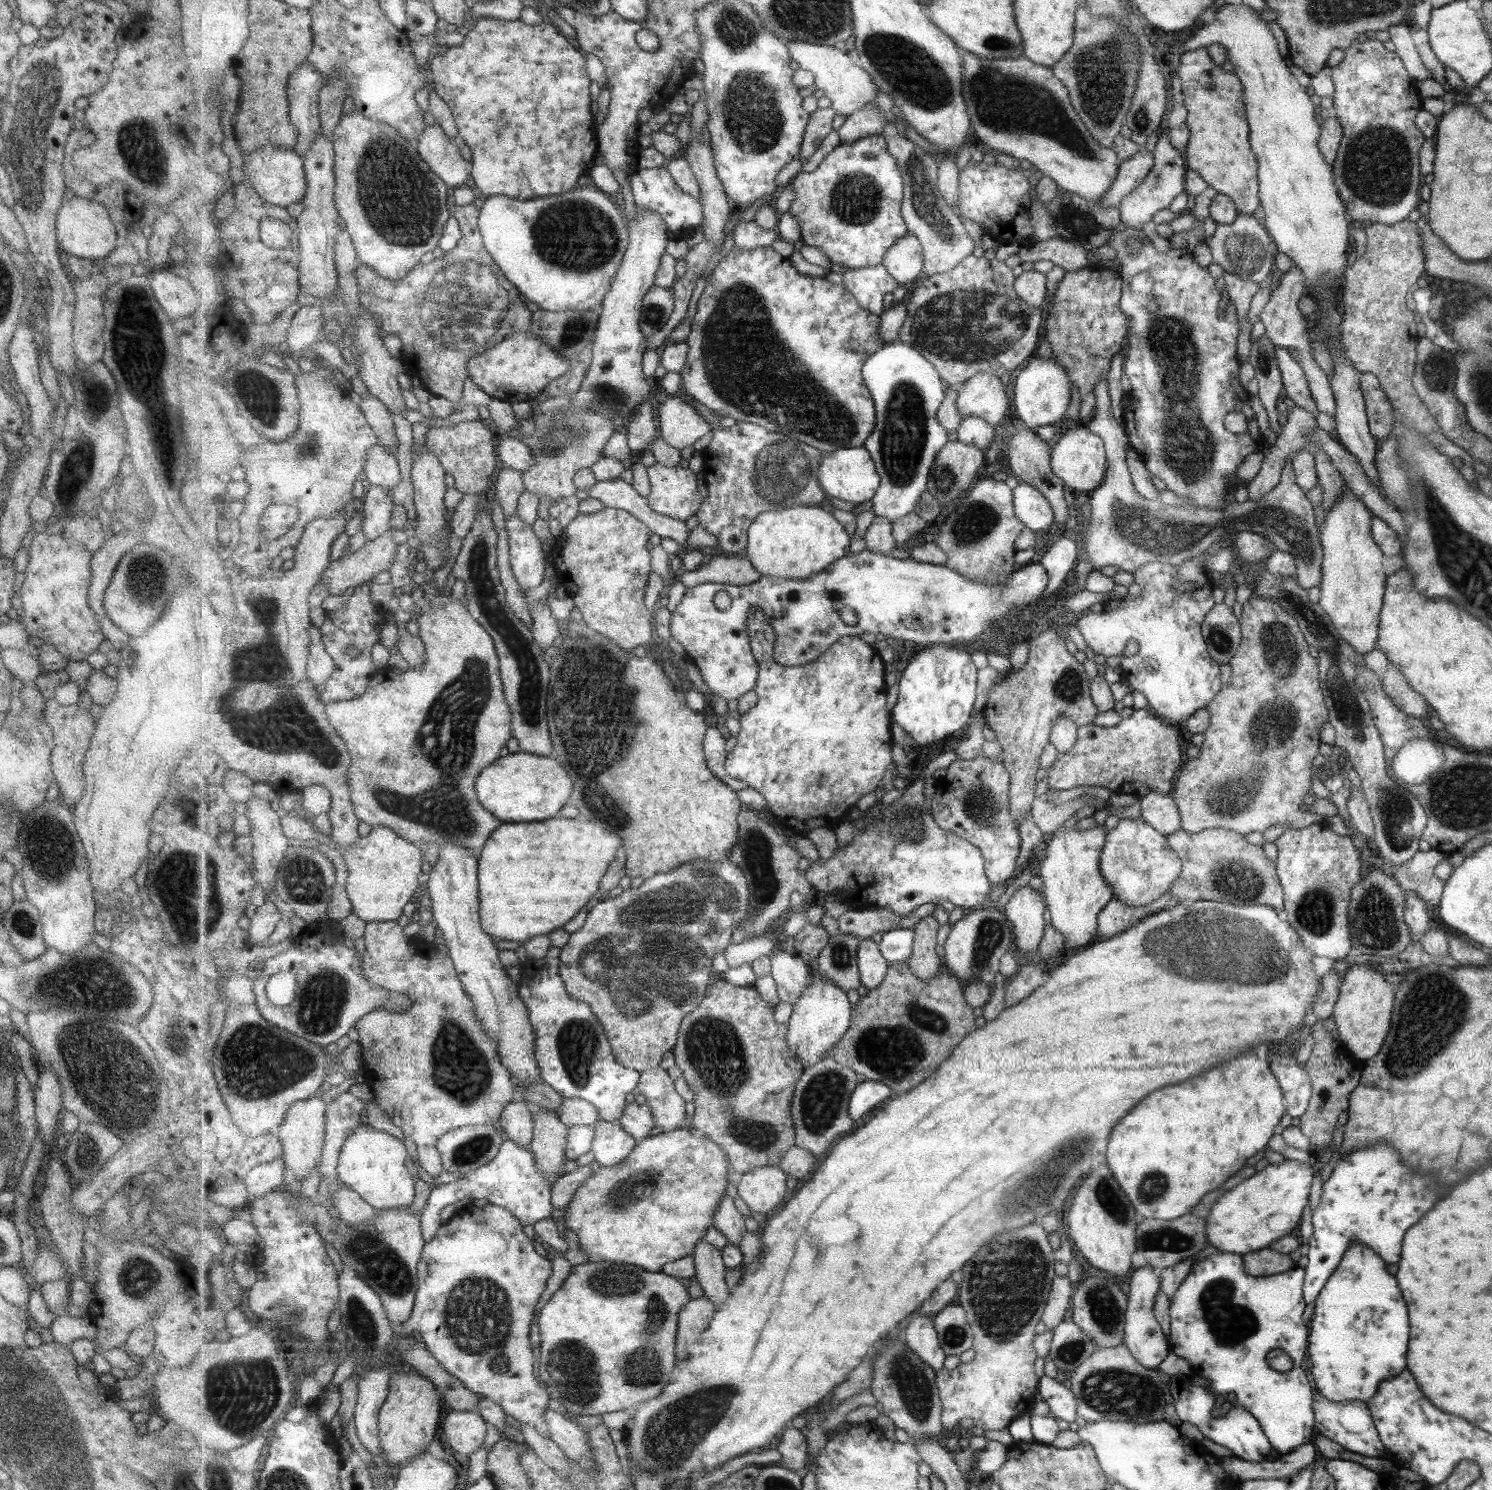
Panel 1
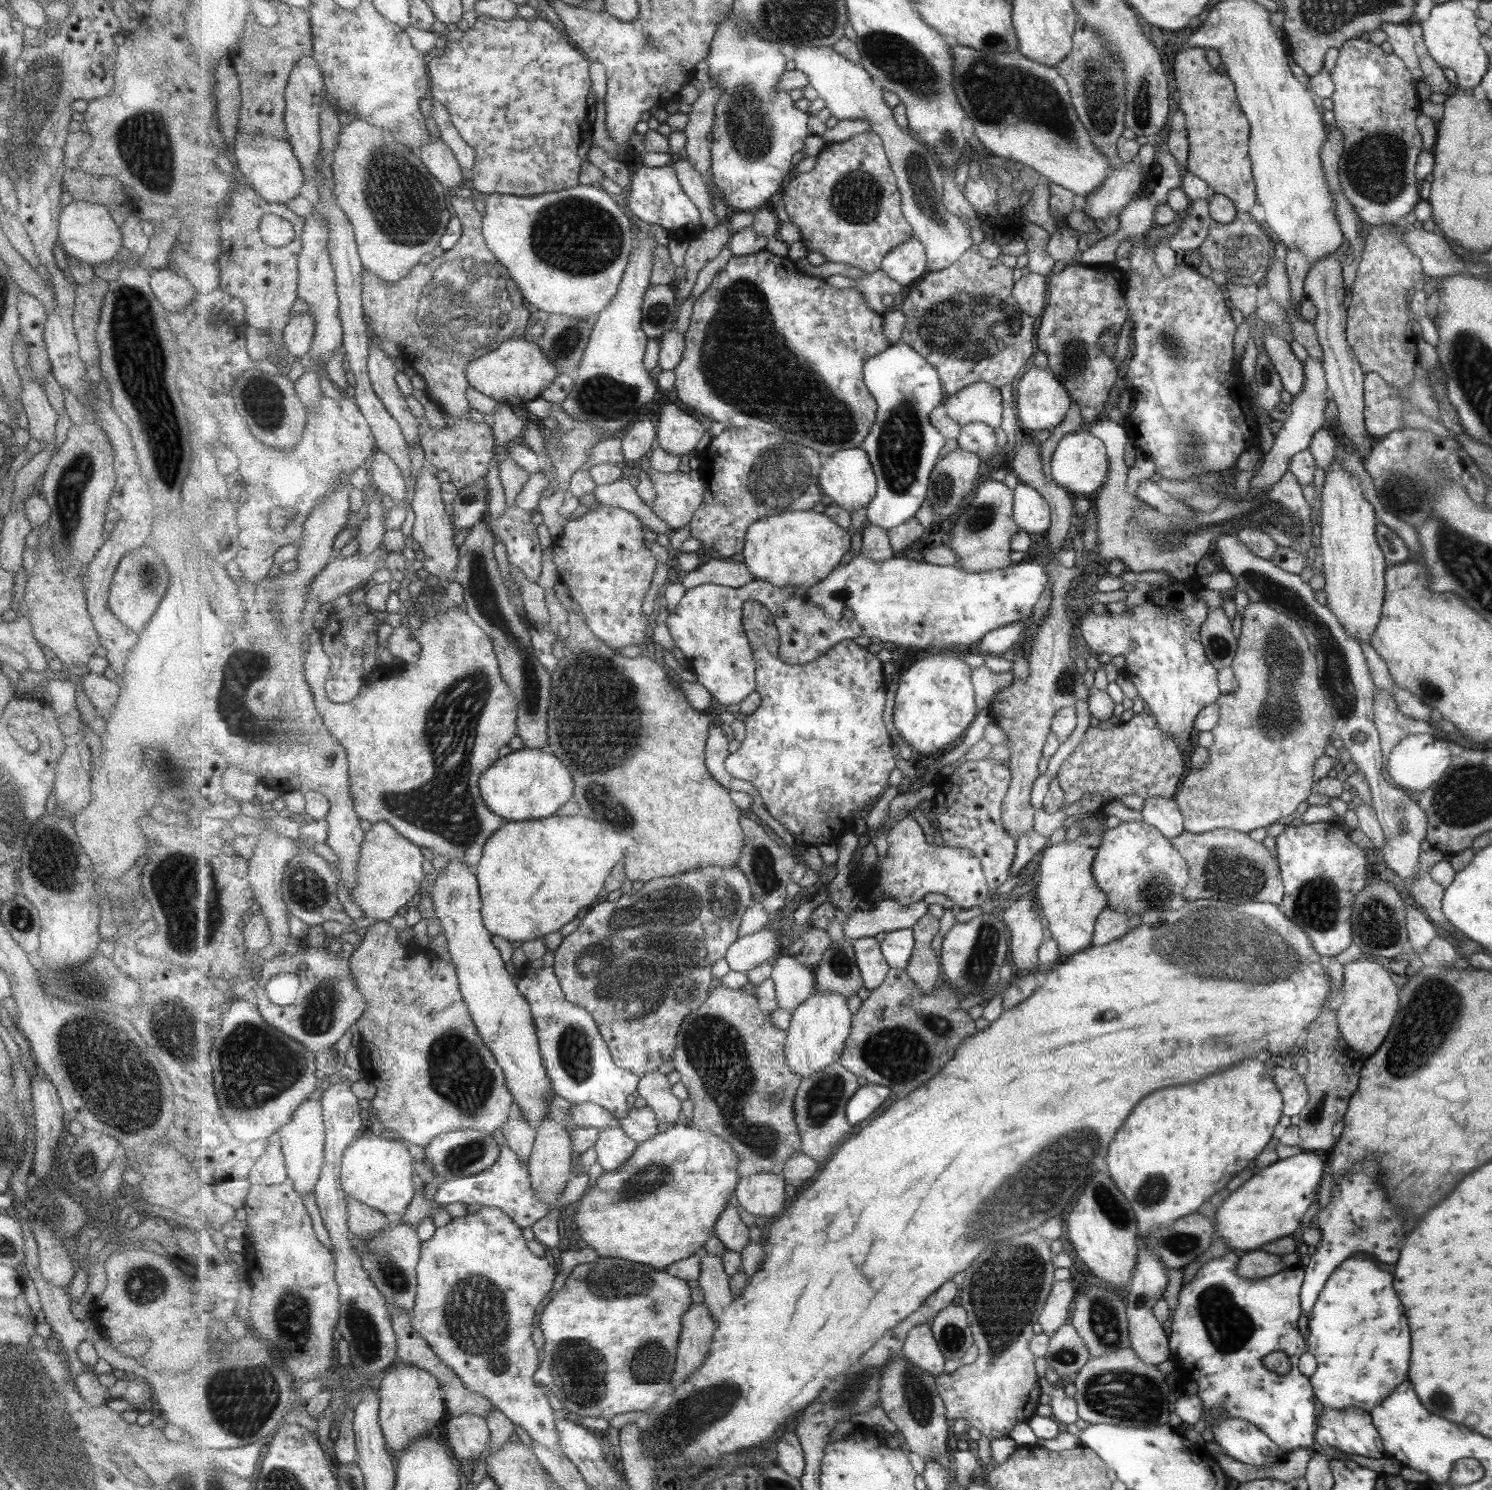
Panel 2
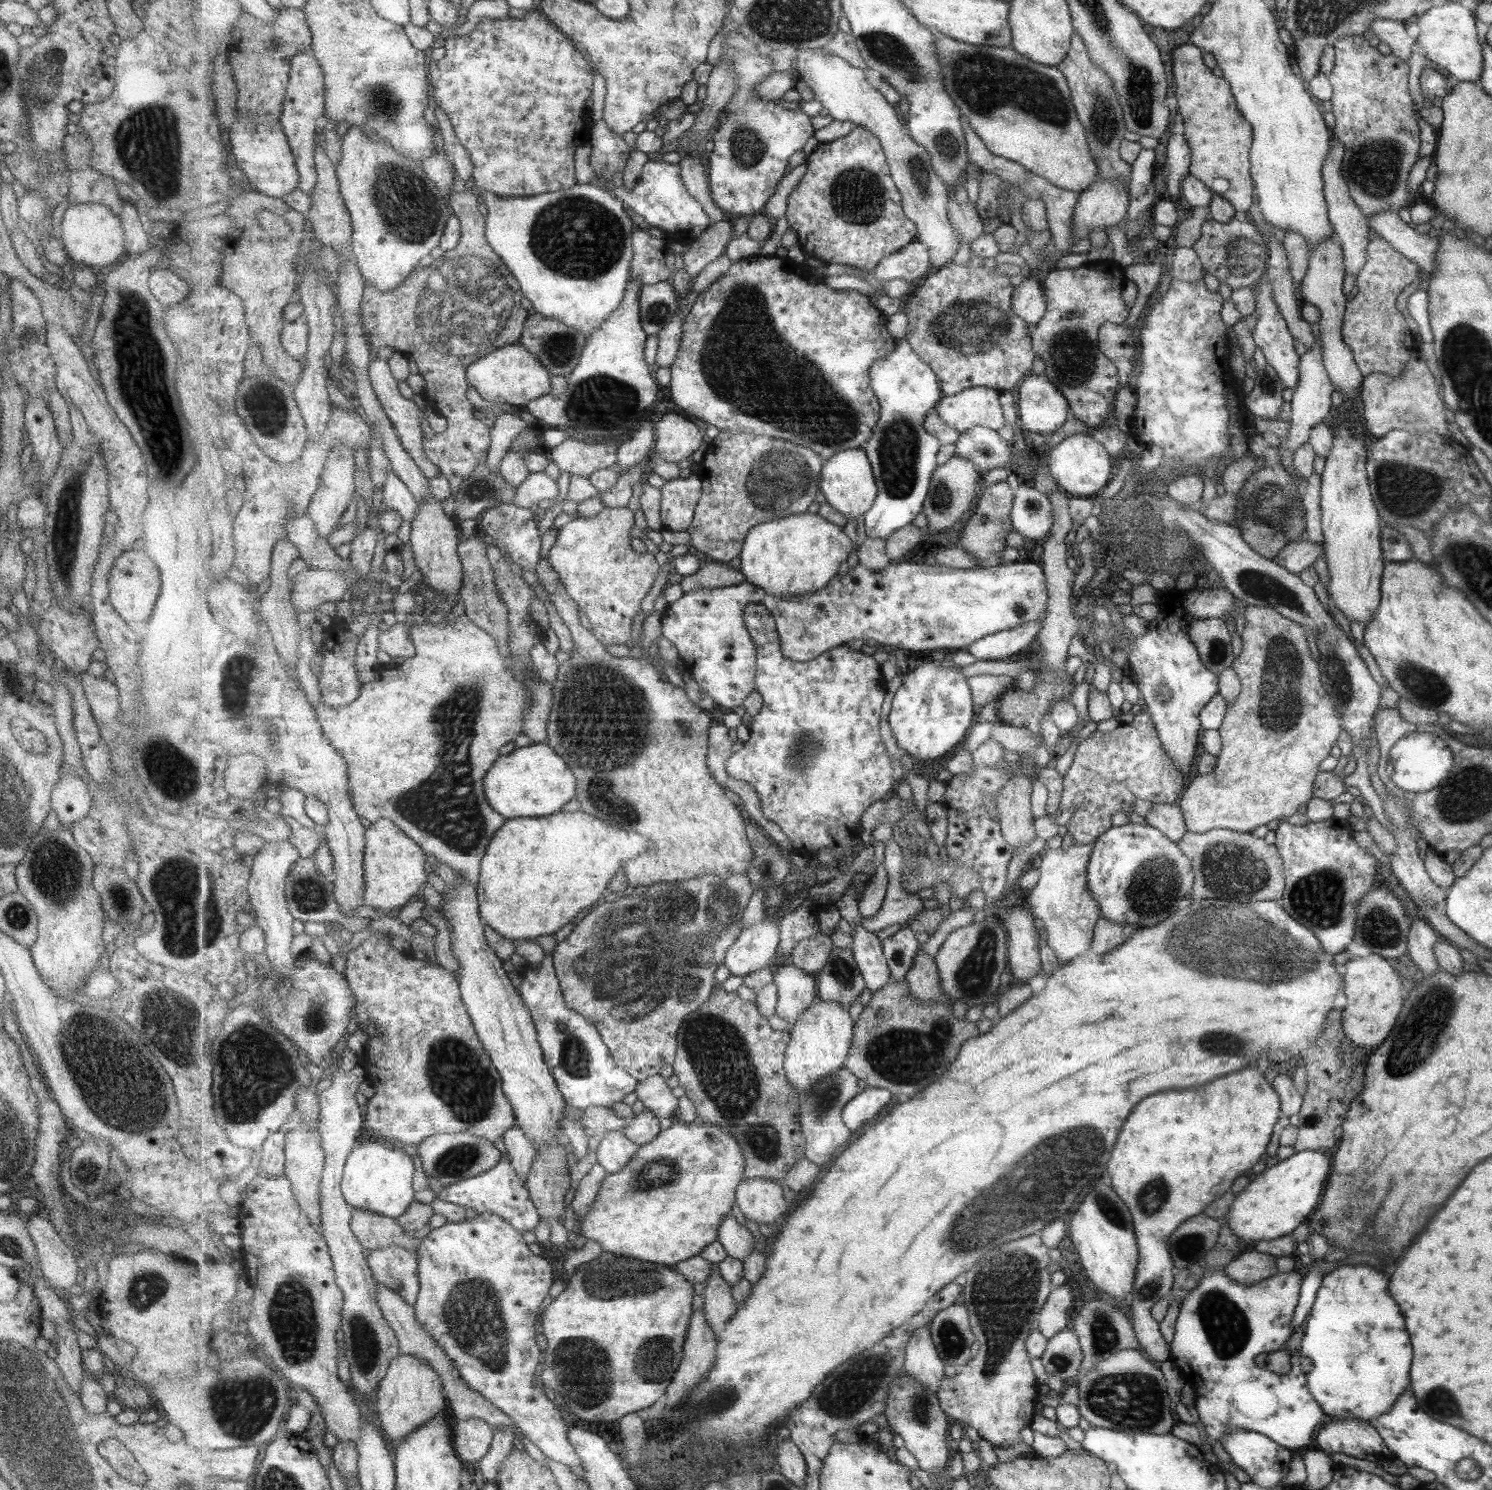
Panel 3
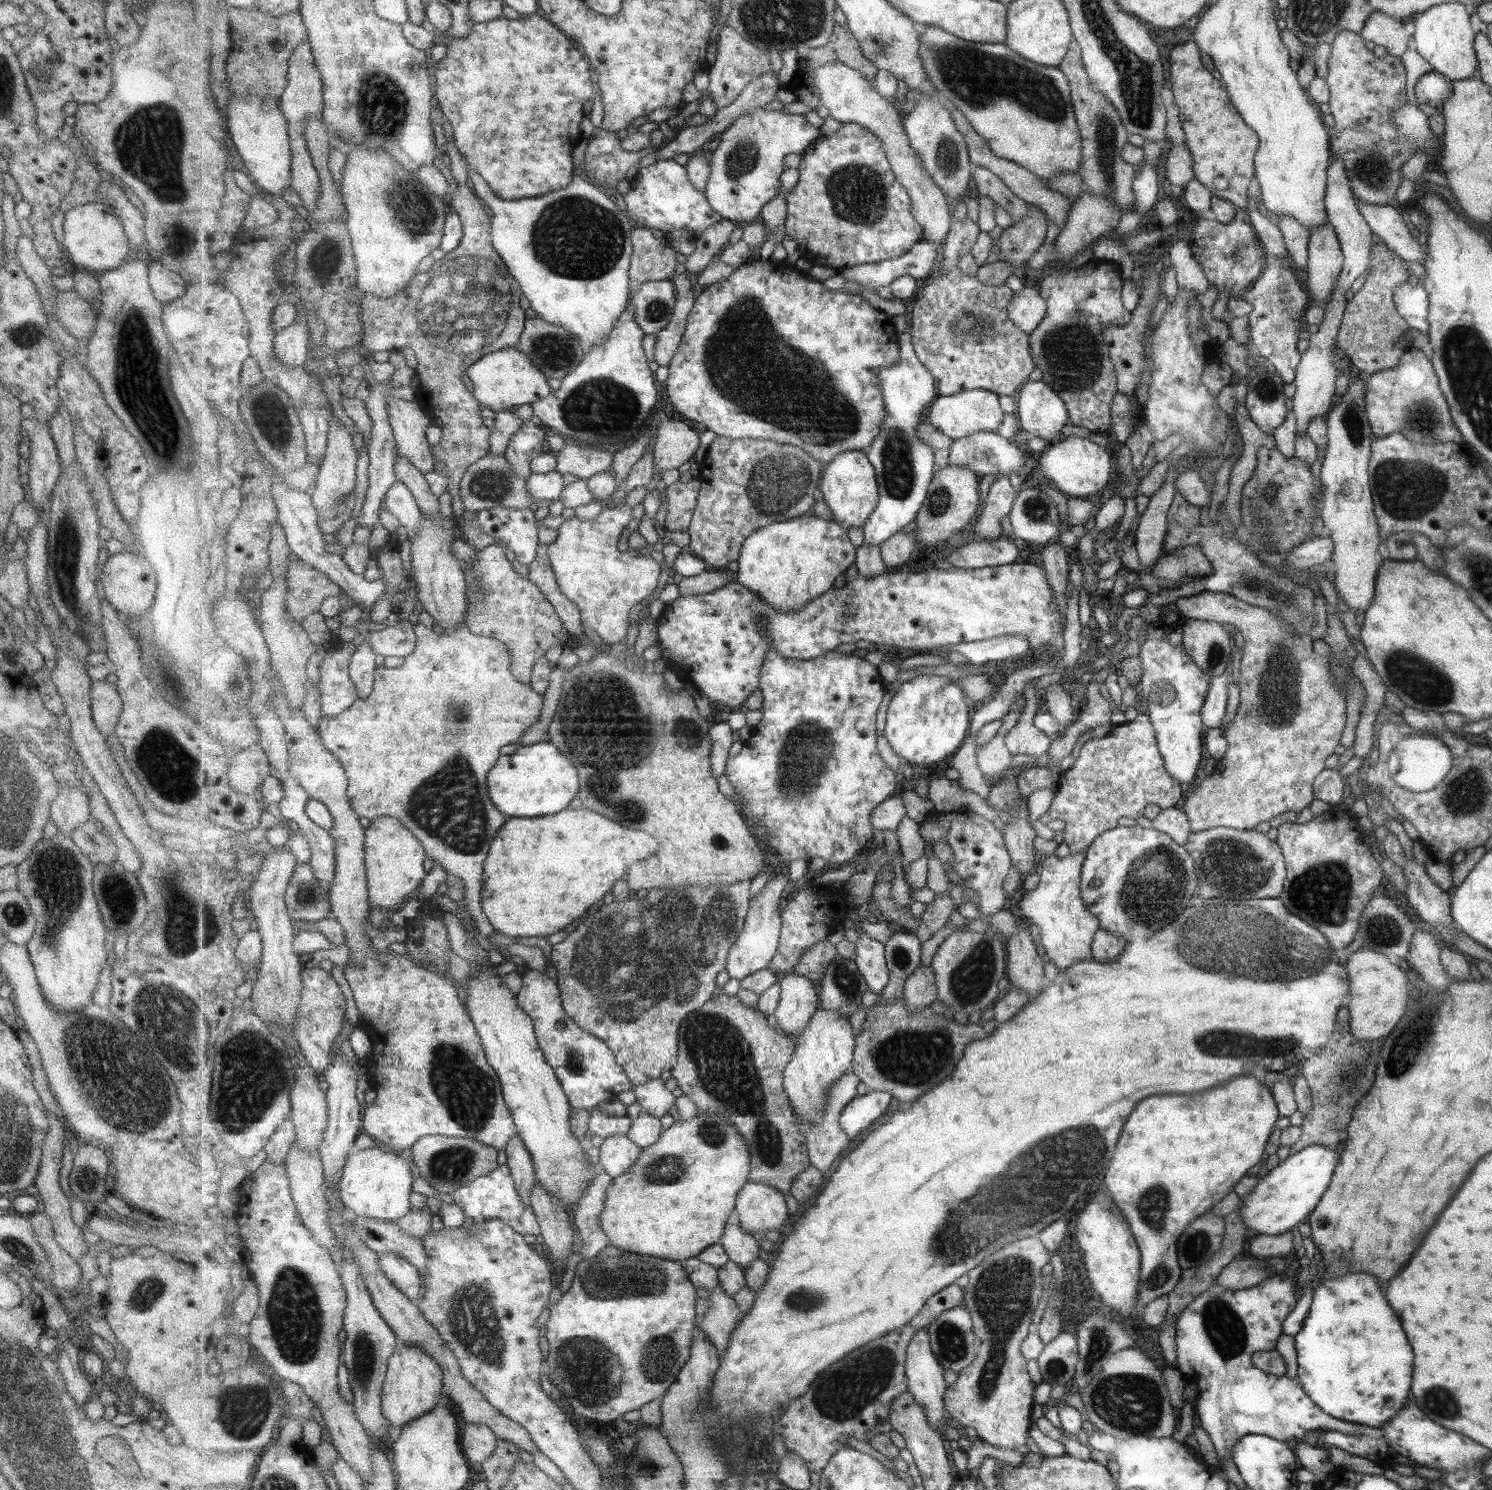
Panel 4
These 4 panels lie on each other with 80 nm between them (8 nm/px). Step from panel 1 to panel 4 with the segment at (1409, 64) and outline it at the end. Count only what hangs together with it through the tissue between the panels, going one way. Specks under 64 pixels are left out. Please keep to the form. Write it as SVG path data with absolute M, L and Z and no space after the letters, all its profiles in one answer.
M1373 12L1361 28L1361 38L1383 46L1387 55L1400 57L1409 43L1410 35L1403 26L1404 21L1393 19L1379 12Z

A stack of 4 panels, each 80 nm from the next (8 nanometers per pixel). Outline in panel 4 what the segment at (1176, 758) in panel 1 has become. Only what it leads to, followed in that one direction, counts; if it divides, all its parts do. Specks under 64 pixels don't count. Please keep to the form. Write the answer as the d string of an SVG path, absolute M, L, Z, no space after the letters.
M1138 714L1133 721L1114 726L1104 737L1086 740L1078 752L1071 767L1059 775L1056 793L1047 811L1050 820L1063 822L1062 841L1067 845L1069 854L1086 850L1101 833L1115 828L1119 818L1137 820L1147 804L1157 804L1161 809L1171 808L1181 798L1181 784L1165 772L1164 761L1156 745L1155 728L1148 715Z

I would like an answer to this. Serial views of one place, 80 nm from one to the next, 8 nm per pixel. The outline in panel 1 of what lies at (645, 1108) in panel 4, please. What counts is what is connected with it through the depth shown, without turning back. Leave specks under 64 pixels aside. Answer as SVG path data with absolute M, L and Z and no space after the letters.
M661 1067L646 1070L642 1073L640 1078L640 1085L638 1088L648 1106L651 1106L656 1126L663 1128L663 1132L674 1131L681 1129L689 1124L689 1118L685 1116L685 1100L679 1096L679 1092L675 1092L675 1082L673 1078L667 1074L667 1069Z

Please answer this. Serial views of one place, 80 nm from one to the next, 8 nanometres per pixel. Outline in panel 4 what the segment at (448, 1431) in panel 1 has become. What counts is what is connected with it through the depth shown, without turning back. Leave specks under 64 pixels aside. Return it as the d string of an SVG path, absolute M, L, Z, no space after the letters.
M465 1423L461 1442L468 1463L482 1466L497 1451L498 1437L485 1424Z

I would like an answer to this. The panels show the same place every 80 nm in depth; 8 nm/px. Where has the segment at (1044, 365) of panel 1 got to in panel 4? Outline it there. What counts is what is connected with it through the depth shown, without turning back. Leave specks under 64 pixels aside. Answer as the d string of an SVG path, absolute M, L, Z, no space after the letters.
M1041 380L1026 382L1015 400L1015 419L1023 437L1037 436L1048 443L1067 424L1064 401Z

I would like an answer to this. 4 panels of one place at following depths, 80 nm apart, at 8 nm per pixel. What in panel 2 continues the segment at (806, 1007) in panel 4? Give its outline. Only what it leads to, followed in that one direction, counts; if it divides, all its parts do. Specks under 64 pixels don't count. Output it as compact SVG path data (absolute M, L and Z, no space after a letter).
M787 951L780 953L774 960L774 972L771 976L776 985L780 1008L793 1014L801 1003L813 997L817 985L816 974L812 971Z

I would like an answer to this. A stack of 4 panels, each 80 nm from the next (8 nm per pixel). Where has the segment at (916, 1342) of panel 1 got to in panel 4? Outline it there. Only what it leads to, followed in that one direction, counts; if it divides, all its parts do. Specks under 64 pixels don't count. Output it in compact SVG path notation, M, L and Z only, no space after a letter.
M926 1329L918 1330L912 1338L908 1346L908 1364L906 1365L906 1374L909 1379L909 1391L913 1393L917 1402L922 1404L925 1409L930 1427L933 1430L938 1430L943 1438L951 1446L959 1440L959 1432L955 1428L951 1428L949 1424L945 1424L945 1409L946 1400L945 1393L947 1392L947 1382L945 1382L945 1369L941 1366L940 1360L935 1356L931 1346L931 1339Z

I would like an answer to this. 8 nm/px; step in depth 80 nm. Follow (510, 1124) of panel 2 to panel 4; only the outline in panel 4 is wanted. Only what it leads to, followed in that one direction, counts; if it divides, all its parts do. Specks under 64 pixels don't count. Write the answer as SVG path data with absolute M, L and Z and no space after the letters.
M516 1136L505 1148L507 1164L512 1170L521 1200L532 1205L532 1192L536 1185L533 1157L521 1137Z

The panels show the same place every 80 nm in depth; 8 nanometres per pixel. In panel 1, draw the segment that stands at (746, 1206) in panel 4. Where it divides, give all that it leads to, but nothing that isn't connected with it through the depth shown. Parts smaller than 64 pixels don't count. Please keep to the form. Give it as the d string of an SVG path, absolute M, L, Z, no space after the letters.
M762 1166L737 1178L737 1196L751 1211L765 1216L787 1198L787 1173L777 1166Z

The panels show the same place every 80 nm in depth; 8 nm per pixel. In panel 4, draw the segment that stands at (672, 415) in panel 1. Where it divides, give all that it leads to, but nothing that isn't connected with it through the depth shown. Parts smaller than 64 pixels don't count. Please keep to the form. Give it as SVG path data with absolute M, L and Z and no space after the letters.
M670 420L657 428L654 461L658 466L658 476L695 460L696 452L700 449L700 435L683 420Z

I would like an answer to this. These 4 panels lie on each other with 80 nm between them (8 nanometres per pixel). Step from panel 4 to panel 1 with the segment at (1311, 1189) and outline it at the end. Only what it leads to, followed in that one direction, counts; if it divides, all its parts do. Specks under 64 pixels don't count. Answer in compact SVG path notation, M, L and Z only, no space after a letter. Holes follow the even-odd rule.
M1285 1159L1279 1164L1267 1165L1225 1191L1205 1218L1208 1243L1219 1252L1242 1255L1264 1249L1278 1238L1289 1235L1307 1204L1313 1175L1315 1162L1309 1160L1309 1163L1303 1164ZM1312 1164L1314 1168L1311 1168Z

